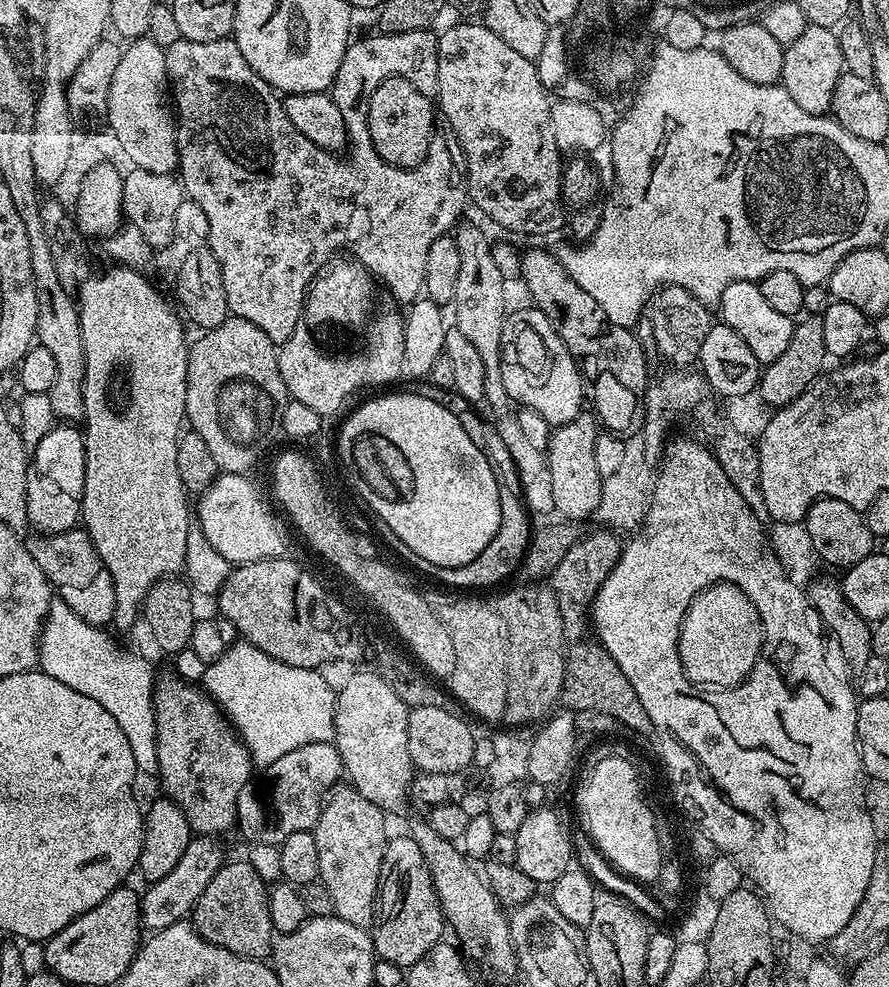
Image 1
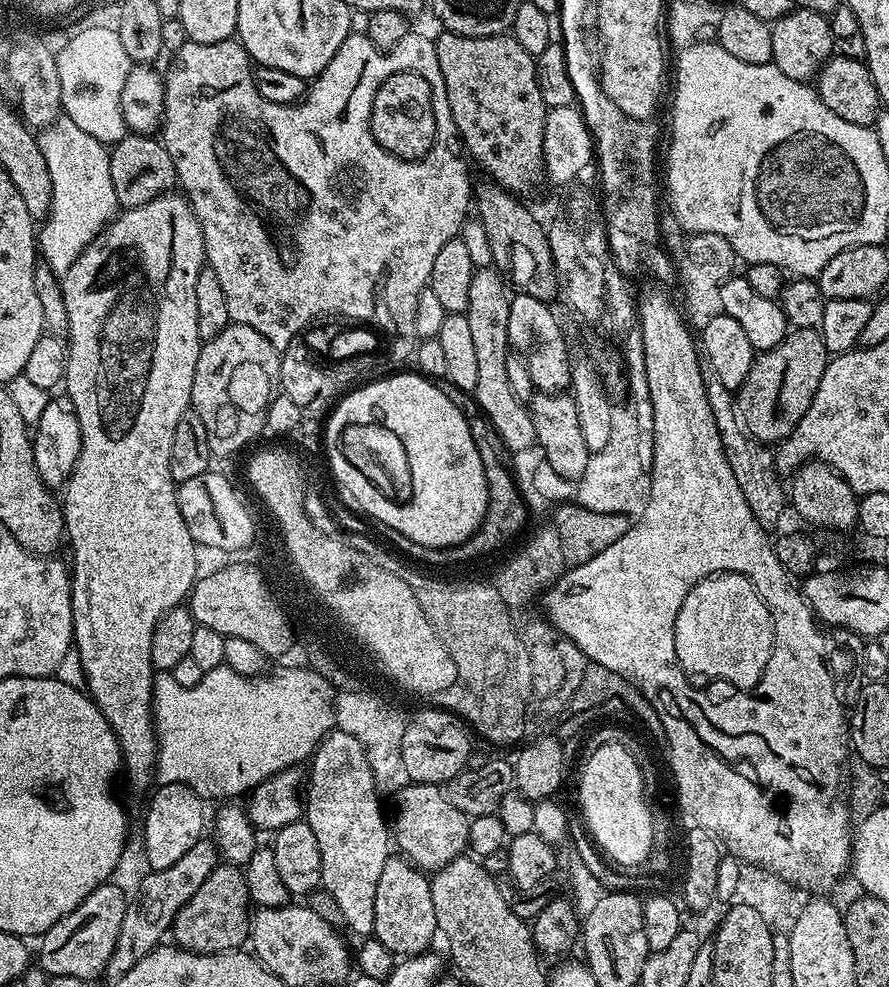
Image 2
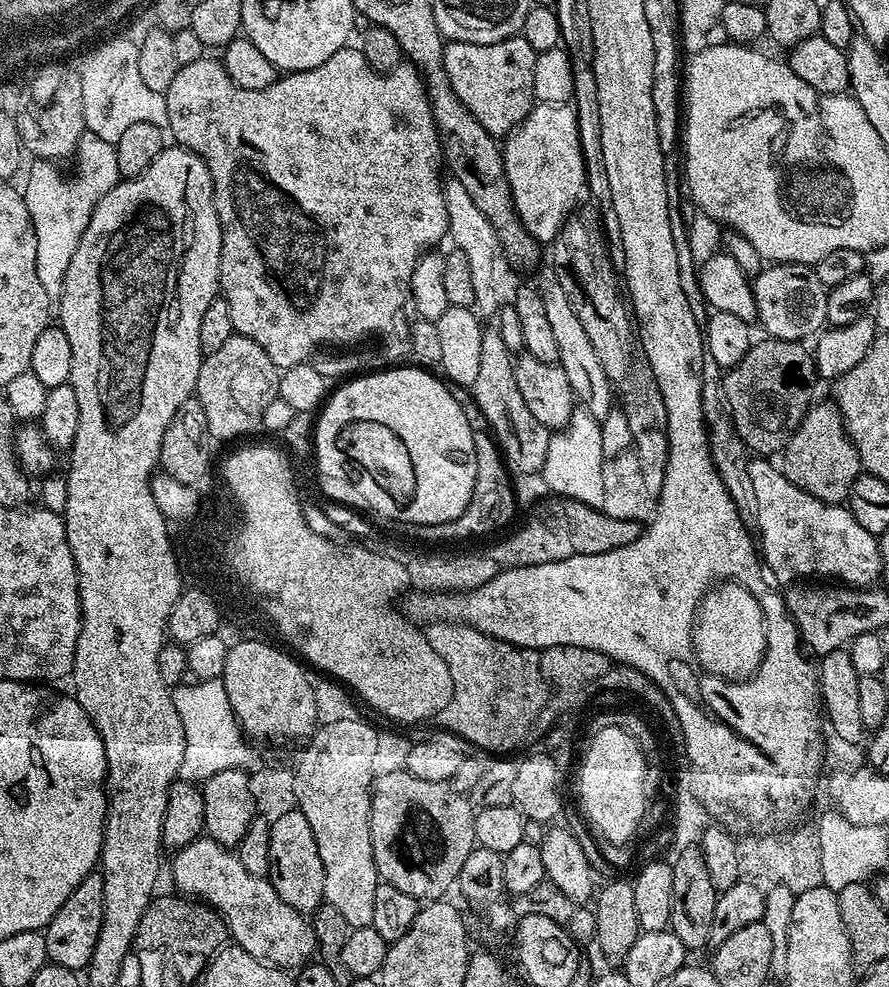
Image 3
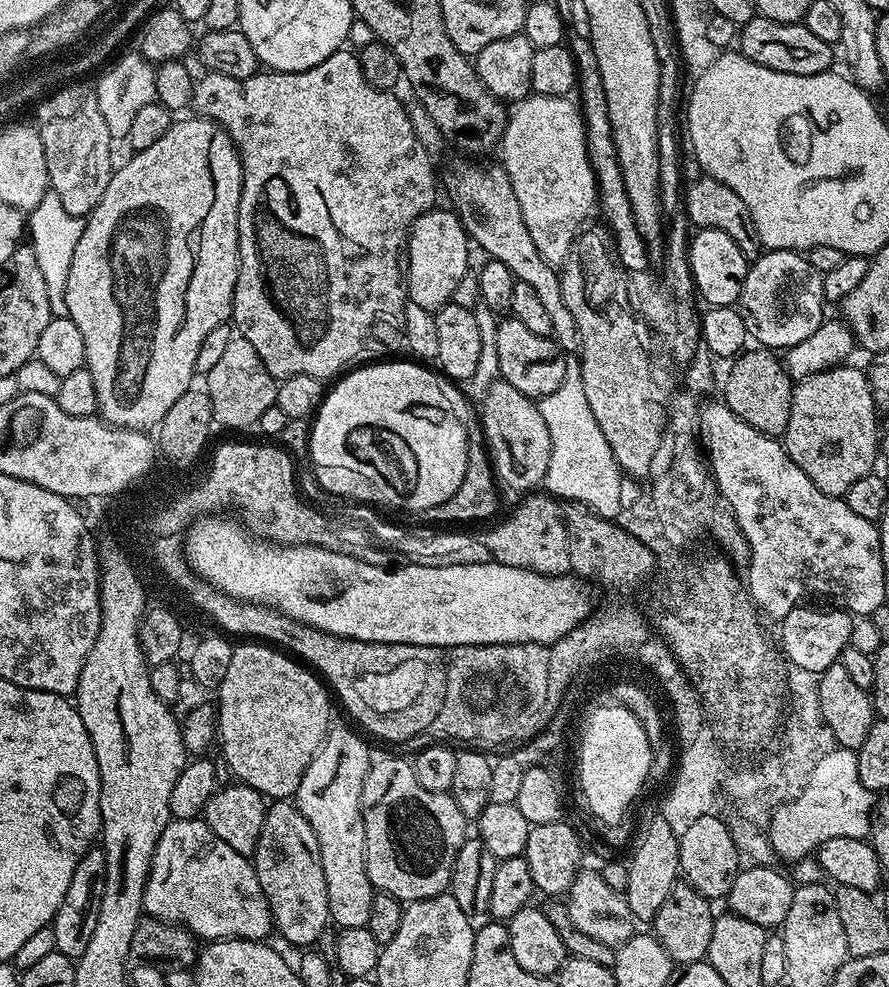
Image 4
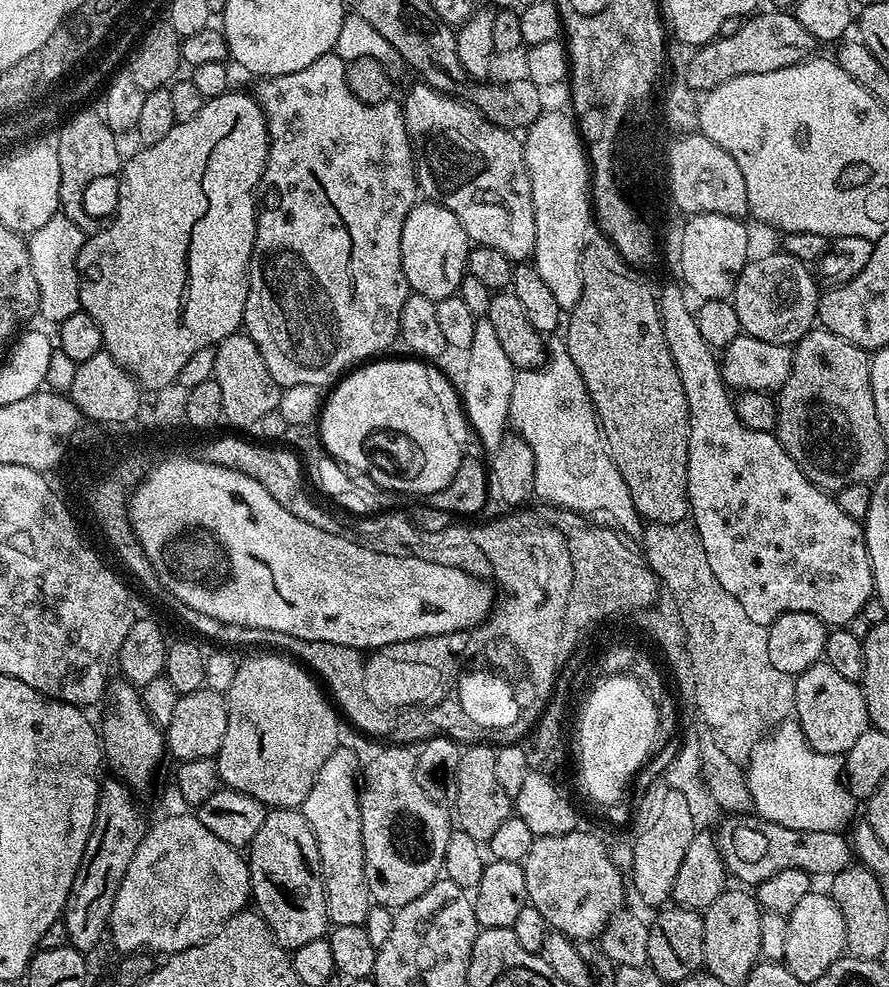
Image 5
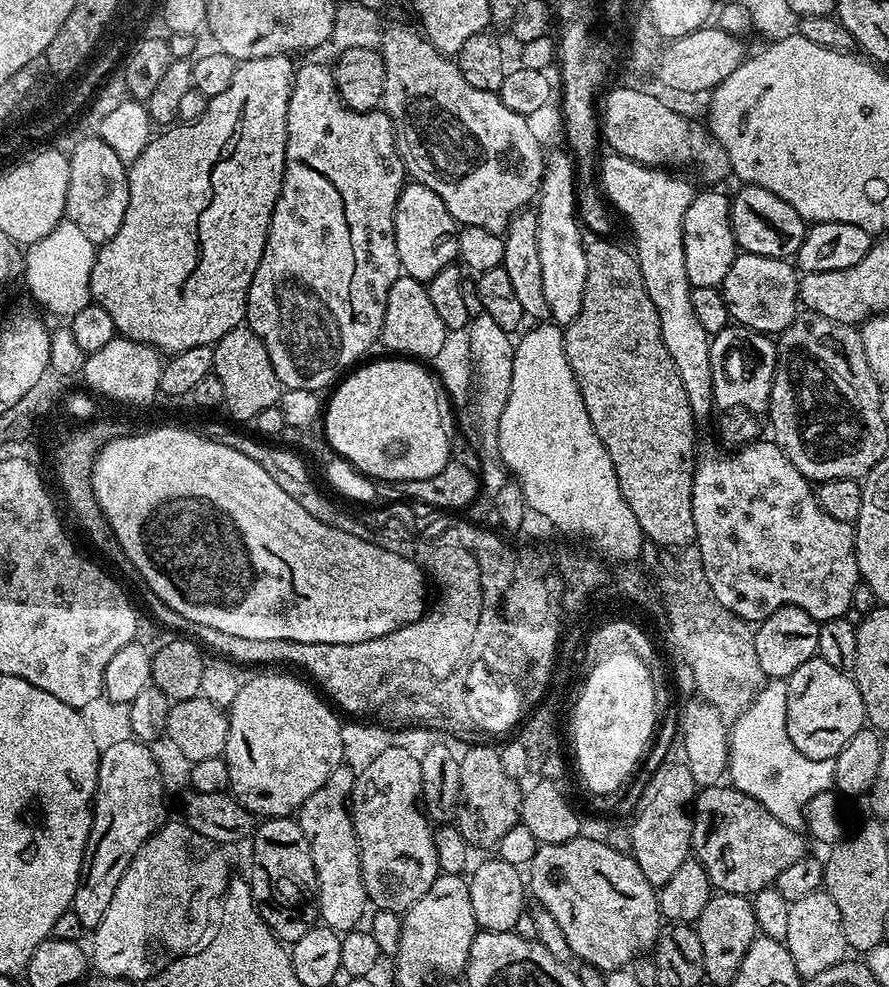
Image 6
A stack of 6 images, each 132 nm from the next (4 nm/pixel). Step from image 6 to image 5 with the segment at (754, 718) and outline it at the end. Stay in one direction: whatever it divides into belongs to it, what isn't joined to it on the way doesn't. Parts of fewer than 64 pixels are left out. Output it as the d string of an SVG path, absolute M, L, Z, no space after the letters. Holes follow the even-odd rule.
M784 719L767 733L766 739L759 739L753 746L751 760L746 767L746 787L750 804L756 807L753 808L755 815L761 820L781 824L790 830L822 830L826 826L840 826L836 824L843 820L851 821L852 811L856 806L858 808L857 801L848 792L843 780L843 769L843 757L815 752L804 740L800 725L795 719Z

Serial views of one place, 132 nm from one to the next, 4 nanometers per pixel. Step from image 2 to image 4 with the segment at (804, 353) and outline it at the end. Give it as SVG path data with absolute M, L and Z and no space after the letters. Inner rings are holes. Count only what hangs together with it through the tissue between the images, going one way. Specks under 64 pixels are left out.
M763 346L745 350L731 361L732 369L728 372L728 381L724 384L723 403L728 405L742 422L754 426L767 436L783 437L786 426L790 422L790 402L794 382L788 376L781 357L775 351Z

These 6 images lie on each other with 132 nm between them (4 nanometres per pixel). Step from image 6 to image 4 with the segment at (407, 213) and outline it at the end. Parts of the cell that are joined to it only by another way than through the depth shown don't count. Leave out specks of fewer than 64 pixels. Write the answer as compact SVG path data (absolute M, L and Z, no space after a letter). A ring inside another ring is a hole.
M440 206L431 212L423 212L414 222L408 234L408 262L406 265L406 287L408 299L414 306L436 312L442 306L452 303L454 289L464 276L469 275L468 232L456 217L455 211L443 212Z

